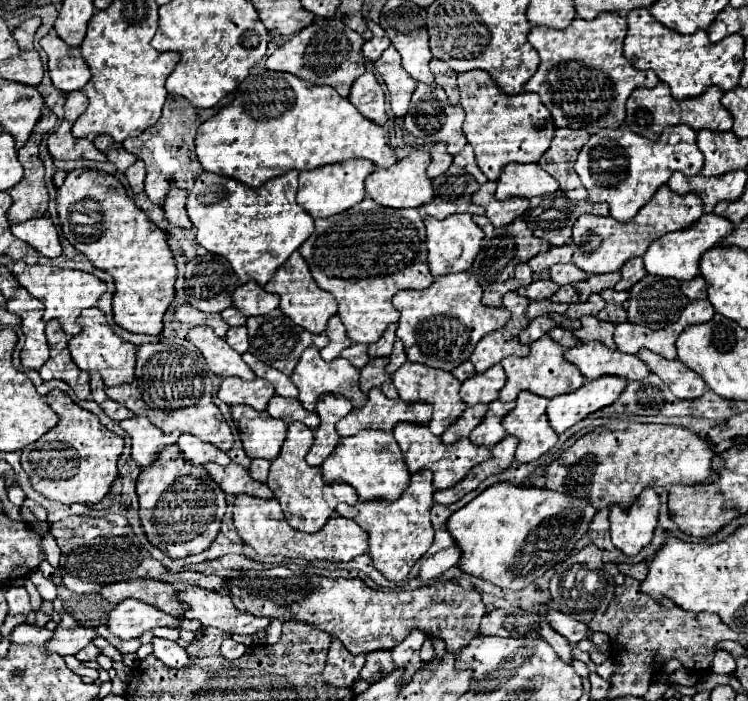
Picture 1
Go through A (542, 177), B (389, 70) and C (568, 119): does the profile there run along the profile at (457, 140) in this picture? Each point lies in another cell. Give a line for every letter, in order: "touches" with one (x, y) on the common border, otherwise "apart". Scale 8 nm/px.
A: apart
B: touches (410, 98)
C: apart

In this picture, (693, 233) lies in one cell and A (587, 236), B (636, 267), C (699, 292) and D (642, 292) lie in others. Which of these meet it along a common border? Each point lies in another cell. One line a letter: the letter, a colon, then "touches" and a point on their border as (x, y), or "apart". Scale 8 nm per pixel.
A: touches (670, 232)
B: touches (643, 265)
C: touches (690, 279)
D: touches (664, 276)

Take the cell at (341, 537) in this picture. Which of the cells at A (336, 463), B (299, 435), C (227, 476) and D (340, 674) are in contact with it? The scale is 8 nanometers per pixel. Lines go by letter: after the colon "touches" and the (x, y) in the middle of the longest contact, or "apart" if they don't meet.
A: apart
B: touches (296, 528)
C: touches (255, 496)
D: apart

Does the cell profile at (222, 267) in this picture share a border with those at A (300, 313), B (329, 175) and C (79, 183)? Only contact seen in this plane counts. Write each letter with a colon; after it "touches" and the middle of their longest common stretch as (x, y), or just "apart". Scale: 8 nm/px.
A: apart
B: apart
C: touches (174, 286)

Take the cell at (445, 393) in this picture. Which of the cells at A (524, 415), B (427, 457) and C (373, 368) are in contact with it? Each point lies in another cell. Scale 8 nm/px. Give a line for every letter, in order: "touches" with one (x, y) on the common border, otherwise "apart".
A: apart
B: touches (433, 433)
C: touches (394, 386)

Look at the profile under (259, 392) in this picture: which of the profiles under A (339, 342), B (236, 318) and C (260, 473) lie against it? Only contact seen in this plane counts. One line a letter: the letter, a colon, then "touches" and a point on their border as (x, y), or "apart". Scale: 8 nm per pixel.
A: apart
B: apart
C: apart

